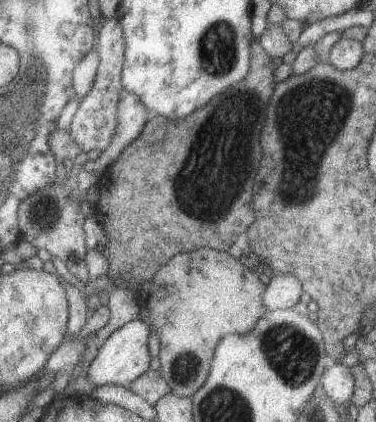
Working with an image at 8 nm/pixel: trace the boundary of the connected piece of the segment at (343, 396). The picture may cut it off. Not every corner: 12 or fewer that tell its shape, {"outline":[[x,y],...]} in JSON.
{"outline":[[330,362],[321,378],[334,403],[350,402],[355,380],[348,366]]}

